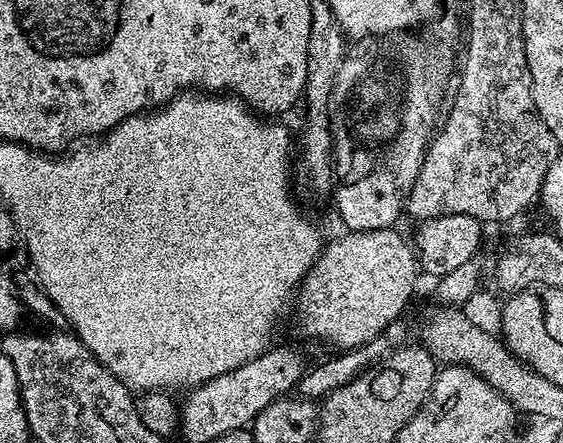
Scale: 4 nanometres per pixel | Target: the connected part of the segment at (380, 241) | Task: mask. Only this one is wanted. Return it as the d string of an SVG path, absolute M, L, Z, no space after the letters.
M391 227L389 229L365 229L359 233L353 231L343 232L343 237L338 237L334 242L327 244L323 248L322 253L316 259L314 266L306 272L306 277L302 280L301 285L298 286L296 294L296 313L298 309L298 325L310 337L319 337L322 341L327 341L330 345L335 345L334 349L338 351L345 351L347 349L355 349L364 343L368 343L372 339L376 339L376 335L381 333L390 326L393 321L399 320L403 316L402 312L406 309L406 304L410 301L410 296L414 293L414 284L420 278L420 266L418 264L418 254L415 246L410 245L397 233L397 228Z

